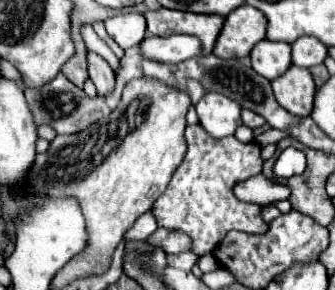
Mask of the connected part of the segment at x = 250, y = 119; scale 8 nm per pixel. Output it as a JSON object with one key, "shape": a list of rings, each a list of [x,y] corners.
{"shape":[[[247,109],[241,111],[241,119],[243,119],[243,123],[245,123],[247,127],[251,127],[251,129],[261,127],[261,125],[265,123],[265,119],[263,119],[261,115],[257,115],[257,113],[253,113],[253,111],[247,111]]]}

